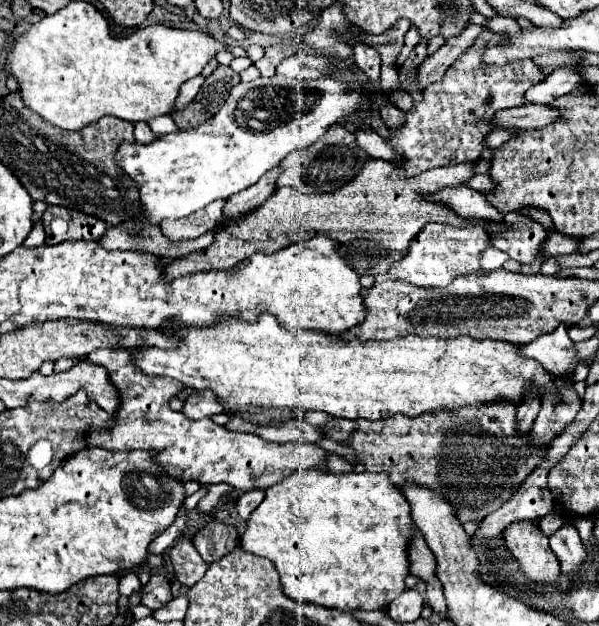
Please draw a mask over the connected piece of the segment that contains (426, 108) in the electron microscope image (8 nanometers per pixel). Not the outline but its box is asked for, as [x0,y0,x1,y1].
[386,30,544,178]

